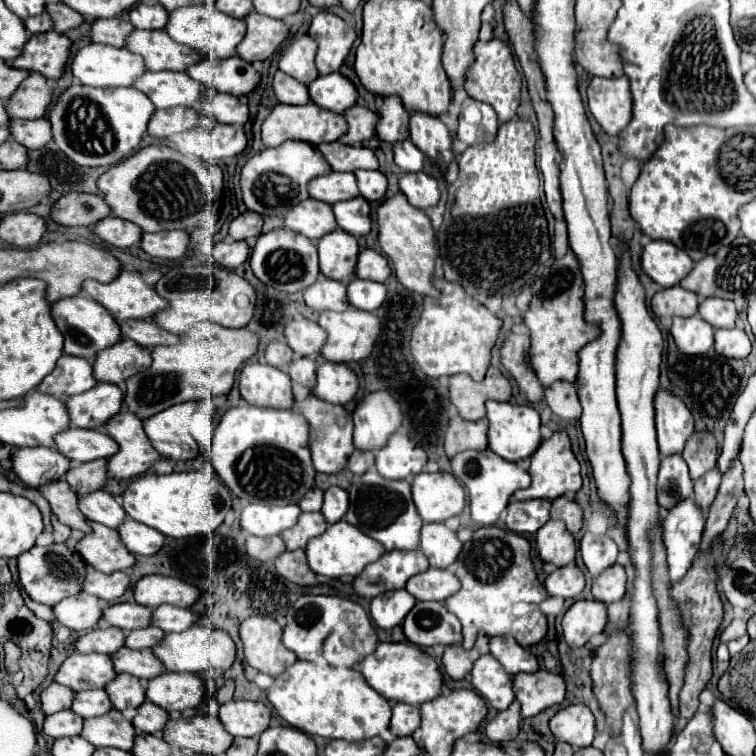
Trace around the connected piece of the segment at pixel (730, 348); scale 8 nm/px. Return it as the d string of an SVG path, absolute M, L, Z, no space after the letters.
M739 327L715 331L715 351L727 359L745 359L751 353L751 341Z

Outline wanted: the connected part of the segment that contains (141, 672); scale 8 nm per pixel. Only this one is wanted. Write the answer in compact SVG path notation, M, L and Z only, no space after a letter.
M121 647L111 655L111 661L113 661L115 673L131 673L141 679L153 679L163 673L163 665L157 661L151 649L135 651L135 649Z

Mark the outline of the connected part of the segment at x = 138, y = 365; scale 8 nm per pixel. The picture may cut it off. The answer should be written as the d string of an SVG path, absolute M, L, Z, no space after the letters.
M121 339L115 345L101 349L93 361L93 377L105 383L121 383L135 373L145 371L151 365L151 351Z

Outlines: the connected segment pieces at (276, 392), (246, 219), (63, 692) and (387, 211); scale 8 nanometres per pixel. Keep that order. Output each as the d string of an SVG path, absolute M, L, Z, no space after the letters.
M259 361L243 365L239 373L239 393L247 403L259 407L291 409L293 405L289 375Z
M247 211L247 213L243 213L243 215L239 215L237 219L231 221L229 237L235 239L235 241L245 241L249 237L259 237L261 227L263 227L261 215L253 213L253 211Z
M51 683L49 687L45 687L41 691L41 709L45 715L51 715L51 713L57 713L57 711L63 711L63 709L69 709L71 707L71 701L73 701L73 691L69 687L63 687L59 683Z
M395 193L393 197L383 199L383 203L375 211L379 225L379 247L391 259L397 281L409 291L417 291L419 295L439 295L439 291L431 285L431 273L437 259L437 247L433 237L433 227L423 209L413 207L405 195Z

